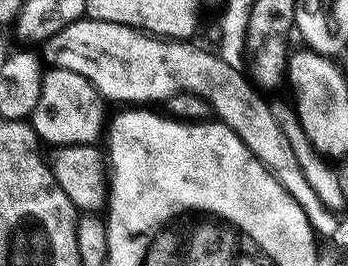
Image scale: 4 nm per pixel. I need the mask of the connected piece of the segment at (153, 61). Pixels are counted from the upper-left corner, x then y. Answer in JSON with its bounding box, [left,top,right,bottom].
[43,16,321,220]

